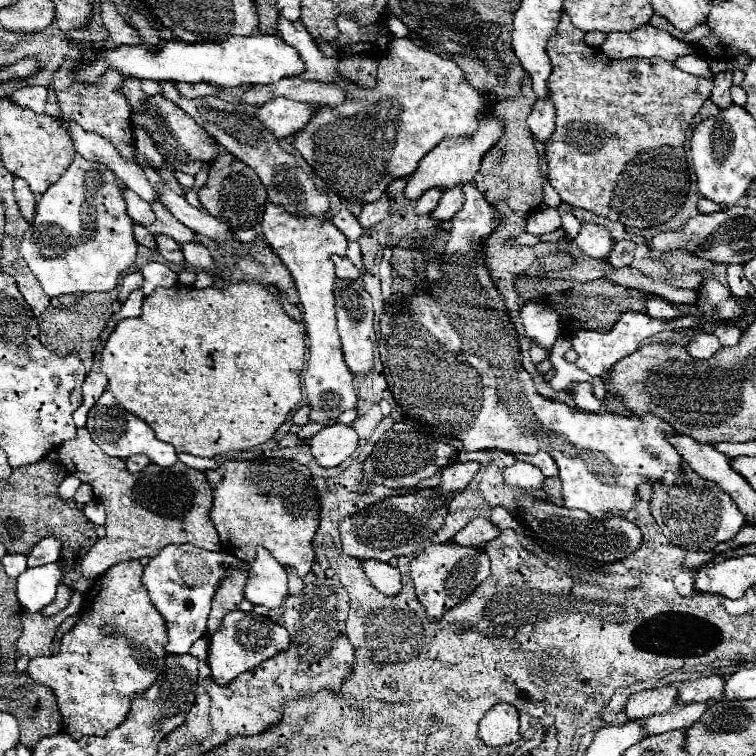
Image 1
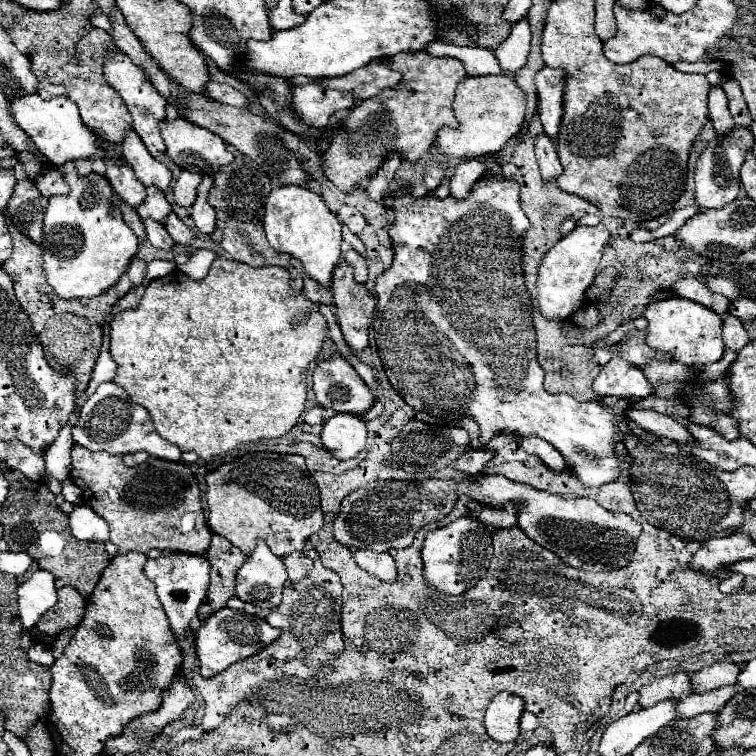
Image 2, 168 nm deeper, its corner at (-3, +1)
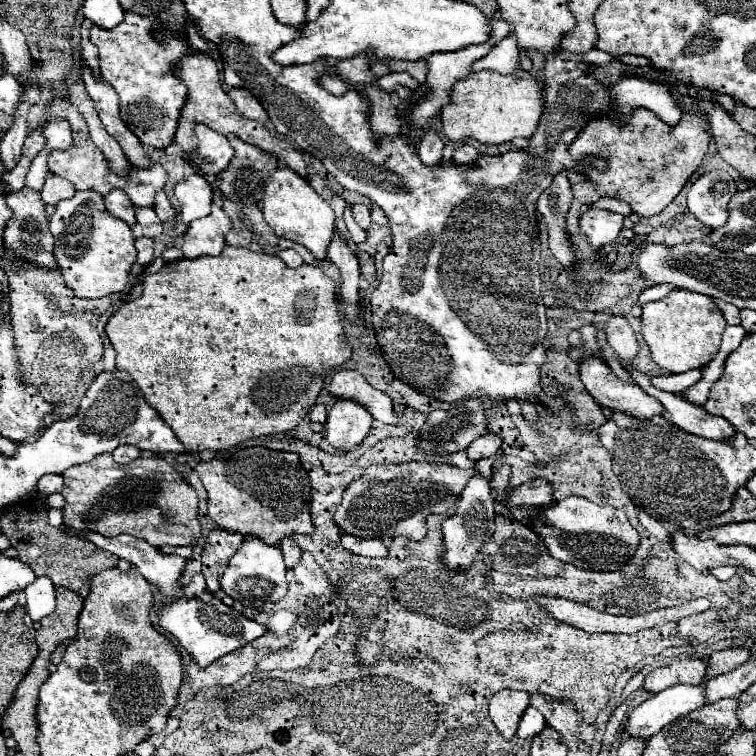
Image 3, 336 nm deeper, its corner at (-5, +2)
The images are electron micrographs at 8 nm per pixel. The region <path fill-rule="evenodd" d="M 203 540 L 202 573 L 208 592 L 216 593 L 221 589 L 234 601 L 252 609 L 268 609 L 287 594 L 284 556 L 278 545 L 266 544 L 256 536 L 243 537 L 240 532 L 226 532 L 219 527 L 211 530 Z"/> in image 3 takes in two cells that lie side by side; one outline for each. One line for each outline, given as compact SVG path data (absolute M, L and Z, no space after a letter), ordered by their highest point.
M215 528L203 539L205 544L201 552L202 573L205 576L206 590L216 593L220 590L219 577L237 549L241 547L244 537L240 532L226 532Z
M246 536L241 547L231 556L219 577L220 589L230 598L253 609L268 609L287 594L284 556L278 545L270 545L256 536Z

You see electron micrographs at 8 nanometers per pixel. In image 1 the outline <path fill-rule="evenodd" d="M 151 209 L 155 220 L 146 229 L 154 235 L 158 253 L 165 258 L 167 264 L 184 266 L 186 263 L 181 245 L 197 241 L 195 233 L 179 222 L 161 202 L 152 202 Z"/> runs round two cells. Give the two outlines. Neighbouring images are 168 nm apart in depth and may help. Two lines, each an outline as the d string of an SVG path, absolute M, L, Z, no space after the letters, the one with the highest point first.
M159 201L151 203L152 213L155 214L155 220L152 224L146 226L146 229L153 235L162 234L173 238L178 245L197 241L195 233L187 228L185 224L179 222L170 210L166 209Z
M157 234L154 235L154 239L156 241L156 249L158 253L165 258L167 264L173 263L180 266L184 266L186 264L181 250L181 245L178 245L173 238Z

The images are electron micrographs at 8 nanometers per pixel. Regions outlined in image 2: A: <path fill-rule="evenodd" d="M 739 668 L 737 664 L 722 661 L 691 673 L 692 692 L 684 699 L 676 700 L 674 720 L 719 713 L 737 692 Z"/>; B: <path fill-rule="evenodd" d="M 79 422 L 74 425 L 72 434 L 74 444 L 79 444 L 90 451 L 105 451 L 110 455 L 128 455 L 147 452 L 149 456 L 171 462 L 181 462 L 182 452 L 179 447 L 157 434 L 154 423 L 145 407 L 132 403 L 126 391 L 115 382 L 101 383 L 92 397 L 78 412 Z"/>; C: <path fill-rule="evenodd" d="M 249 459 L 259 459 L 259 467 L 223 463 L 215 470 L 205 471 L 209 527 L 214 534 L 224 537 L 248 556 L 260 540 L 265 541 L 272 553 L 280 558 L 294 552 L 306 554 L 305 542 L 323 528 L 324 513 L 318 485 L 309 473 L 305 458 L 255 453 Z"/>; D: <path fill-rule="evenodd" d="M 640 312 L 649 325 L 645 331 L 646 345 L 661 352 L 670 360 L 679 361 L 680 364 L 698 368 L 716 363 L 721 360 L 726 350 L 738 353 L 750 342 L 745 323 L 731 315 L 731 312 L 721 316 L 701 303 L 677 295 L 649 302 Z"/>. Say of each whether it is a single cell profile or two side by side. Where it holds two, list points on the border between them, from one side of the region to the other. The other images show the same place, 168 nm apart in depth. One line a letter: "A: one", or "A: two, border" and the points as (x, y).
A: two, border (735, 685), (725, 684), (702, 693), (691, 692)
B: one
C: one
D: two, border (722, 316), (721, 337), (726, 349)

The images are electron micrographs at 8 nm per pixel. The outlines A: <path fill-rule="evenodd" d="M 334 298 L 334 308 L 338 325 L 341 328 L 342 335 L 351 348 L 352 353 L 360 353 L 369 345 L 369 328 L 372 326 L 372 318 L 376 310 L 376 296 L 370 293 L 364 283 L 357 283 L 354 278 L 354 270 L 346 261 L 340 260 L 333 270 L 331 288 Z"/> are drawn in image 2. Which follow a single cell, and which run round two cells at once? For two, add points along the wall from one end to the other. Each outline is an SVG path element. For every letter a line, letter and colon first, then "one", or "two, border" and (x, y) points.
A: one

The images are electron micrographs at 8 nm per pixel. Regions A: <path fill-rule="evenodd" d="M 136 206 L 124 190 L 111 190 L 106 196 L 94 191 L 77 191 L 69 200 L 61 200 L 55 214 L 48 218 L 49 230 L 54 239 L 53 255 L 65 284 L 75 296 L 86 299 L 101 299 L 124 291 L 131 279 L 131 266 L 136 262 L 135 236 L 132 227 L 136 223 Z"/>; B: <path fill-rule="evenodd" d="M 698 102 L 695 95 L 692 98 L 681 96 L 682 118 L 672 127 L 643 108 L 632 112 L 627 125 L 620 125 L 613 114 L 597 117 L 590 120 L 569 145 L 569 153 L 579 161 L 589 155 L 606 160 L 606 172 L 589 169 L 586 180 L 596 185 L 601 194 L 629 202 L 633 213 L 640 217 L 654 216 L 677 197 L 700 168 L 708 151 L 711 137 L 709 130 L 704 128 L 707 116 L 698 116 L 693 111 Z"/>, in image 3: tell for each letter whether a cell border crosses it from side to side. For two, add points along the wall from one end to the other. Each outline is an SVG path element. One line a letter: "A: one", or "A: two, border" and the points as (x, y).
A: two, border (104, 197), (104, 206), (113, 215), (122, 219), (130, 226)
B: one

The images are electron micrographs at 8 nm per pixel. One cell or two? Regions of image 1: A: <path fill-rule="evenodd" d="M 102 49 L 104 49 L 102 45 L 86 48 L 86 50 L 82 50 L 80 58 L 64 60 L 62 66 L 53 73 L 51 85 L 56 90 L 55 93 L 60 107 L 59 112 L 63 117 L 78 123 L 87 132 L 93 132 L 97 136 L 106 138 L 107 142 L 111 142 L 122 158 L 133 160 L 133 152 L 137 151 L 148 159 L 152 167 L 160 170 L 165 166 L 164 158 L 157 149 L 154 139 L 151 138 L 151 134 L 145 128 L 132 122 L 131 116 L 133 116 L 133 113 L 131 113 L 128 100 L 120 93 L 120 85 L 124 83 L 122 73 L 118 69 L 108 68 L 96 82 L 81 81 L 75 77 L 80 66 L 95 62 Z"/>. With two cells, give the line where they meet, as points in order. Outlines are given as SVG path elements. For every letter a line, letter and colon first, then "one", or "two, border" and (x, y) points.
A: two, border (133, 123), (132, 137), (135, 150)

